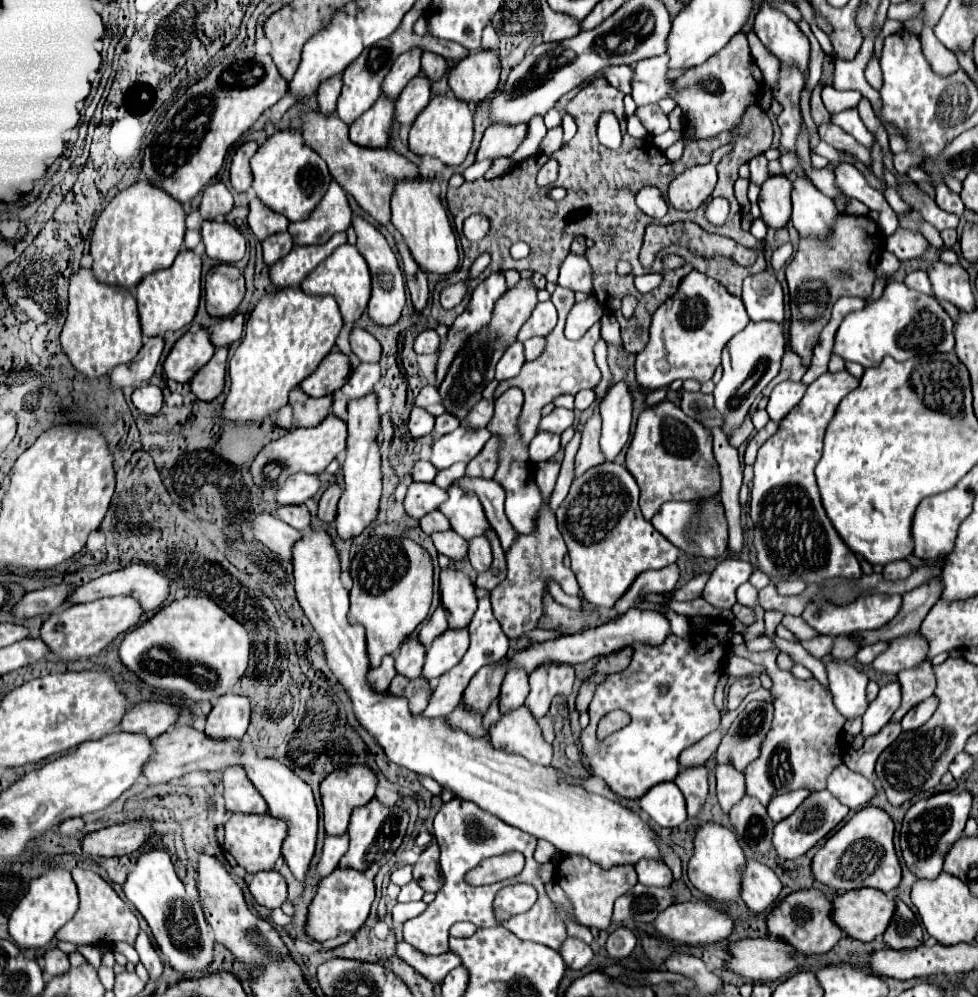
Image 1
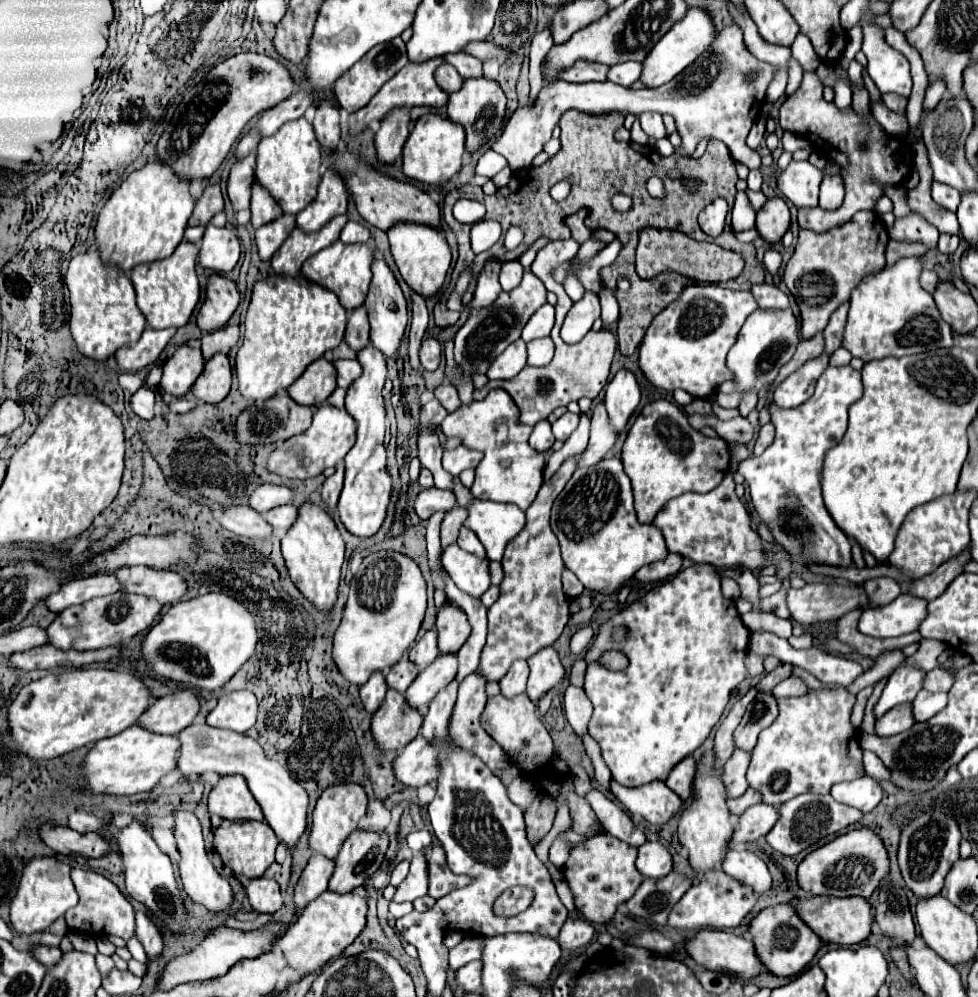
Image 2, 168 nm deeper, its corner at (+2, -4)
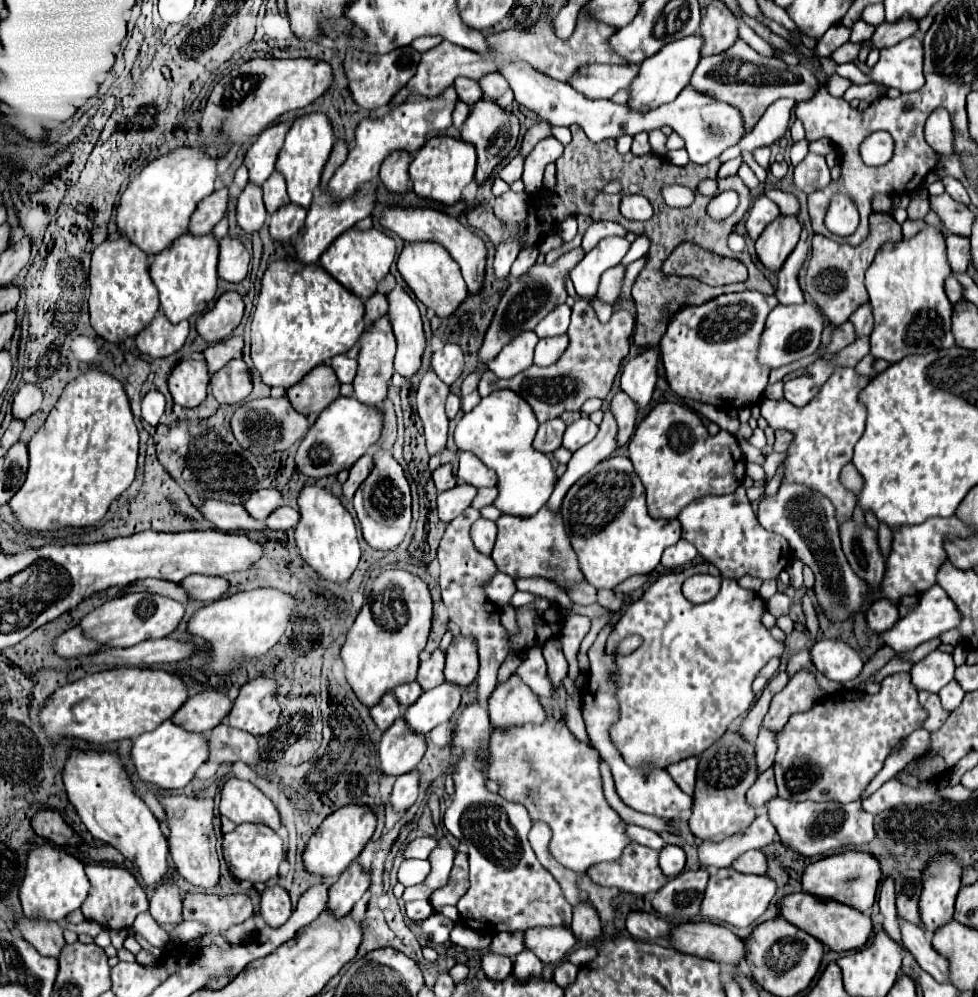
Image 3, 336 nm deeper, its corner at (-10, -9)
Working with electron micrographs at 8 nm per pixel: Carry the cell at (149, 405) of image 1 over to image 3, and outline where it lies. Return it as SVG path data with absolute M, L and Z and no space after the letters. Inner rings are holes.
M155 389L149 391L143 397L143 401L141 401L141 411L143 411L143 419L149 425L157 425L159 423L159 417L165 411L165 397L159 391L155 391Z

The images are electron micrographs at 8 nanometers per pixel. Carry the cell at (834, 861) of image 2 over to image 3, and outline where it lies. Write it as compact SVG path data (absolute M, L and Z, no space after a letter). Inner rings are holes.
M843 851L807 865L803 873L803 891L823 899L835 899L843 905L851 905L853 909L865 913L871 909L875 901L879 881L881 881L881 869L879 861L873 855L863 851Z

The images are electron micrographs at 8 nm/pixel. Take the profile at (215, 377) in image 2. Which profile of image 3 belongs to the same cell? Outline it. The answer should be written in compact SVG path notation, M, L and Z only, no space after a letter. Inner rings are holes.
M243 359L229 361L211 375L211 393L219 403L239 403L251 393L251 373Z

